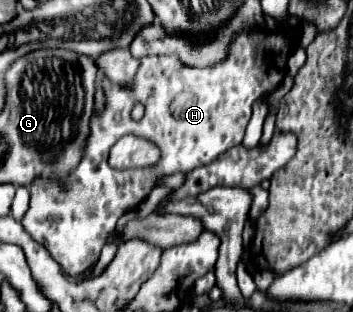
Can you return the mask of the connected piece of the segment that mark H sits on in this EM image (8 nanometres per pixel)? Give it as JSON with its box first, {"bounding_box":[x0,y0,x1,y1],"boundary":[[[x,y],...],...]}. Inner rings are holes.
{"bounding_box":[22,27,296,277],"boundary":[[[244,27],[232,37],[226,59],[206,69],[188,67],[174,55],[154,55],[142,57],[138,73],[128,85],[116,85],[100,77],[106,105],[102,111],[94,111],[90,119],[90,133],[78,167],[68,173],[64,183],[48,177],[36,177],[30,183],[30,209],[22,217],[22,227],[34,241],[48,249],[66,275],[78,277],[92,269],[108,233],[116,227],[124,209],[144,201],[162,177],[178,171],[194,171],[194,167],[208,165],[216,161],[222,151],[242,143],[244,129],[252,117],[252,105],[258,99],[266,99],[282,85],[286,57],[296,45],[292,43],[292,35],[296,35],[294,29],[286,35],[278,35]],[[136,103],[146,107],[144,119],[138,123],[130,119],[130,111]],[[124,135],[152,139],[162,153],[160,163],[144,171],[112,171],[108,153]]]}

